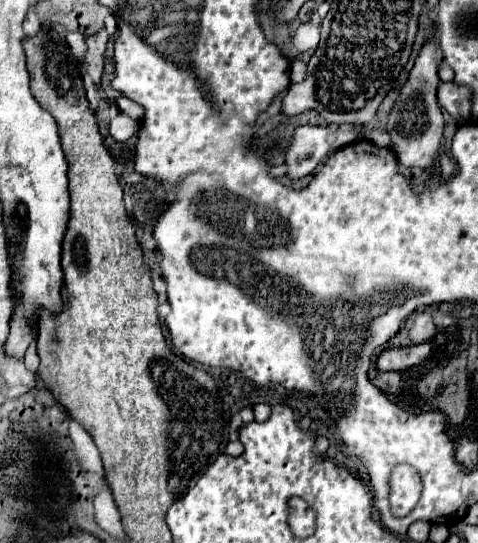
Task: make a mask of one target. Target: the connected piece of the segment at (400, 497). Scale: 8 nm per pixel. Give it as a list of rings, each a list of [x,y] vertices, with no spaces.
[[[398,465],[390,475],[390,507],[404,517],[416,506],[422,492],[420,475],[410,465]]]

